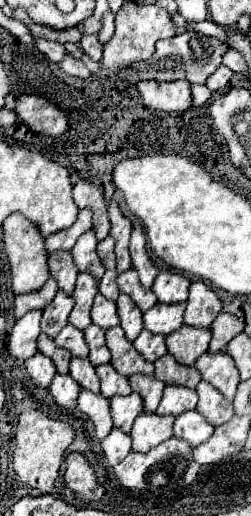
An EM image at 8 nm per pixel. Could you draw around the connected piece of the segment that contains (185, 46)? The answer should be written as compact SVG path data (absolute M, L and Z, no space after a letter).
M185 31L185 33L179 33L171 39L157 41L157 47L155 47L155 53L151 55L151 59L119 69L117 77L129 85L137 85L139 81L147 81L147 79L149 81L151 79L153 81L185 79L189 83L205 83L207 77L211 73L215 73L215 69L221 65L221 57L223 57L225 49L227 49L227 45L215 37L207 37L207 35L197 33L197 31Z

